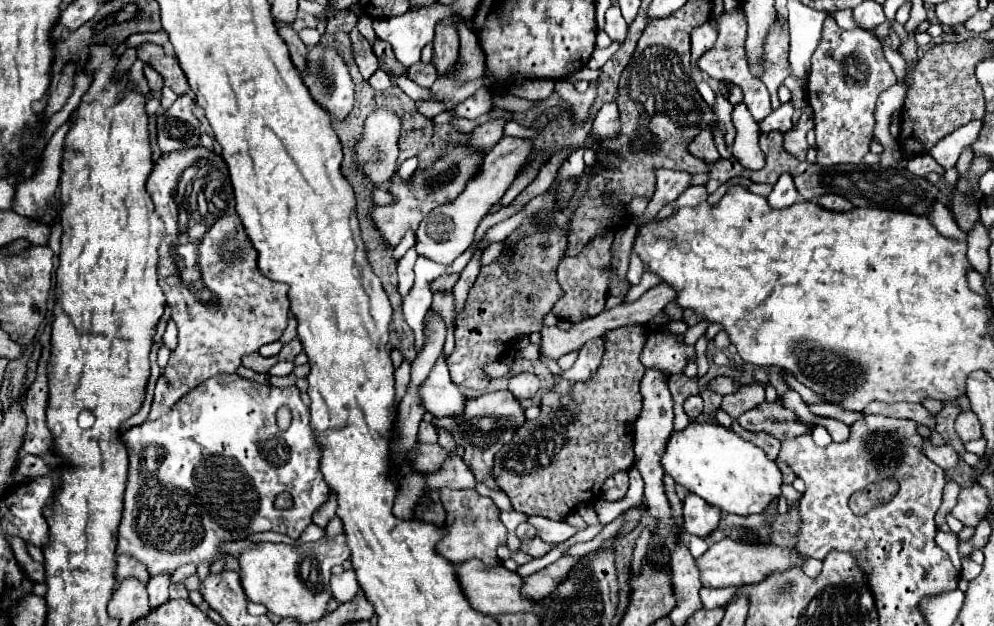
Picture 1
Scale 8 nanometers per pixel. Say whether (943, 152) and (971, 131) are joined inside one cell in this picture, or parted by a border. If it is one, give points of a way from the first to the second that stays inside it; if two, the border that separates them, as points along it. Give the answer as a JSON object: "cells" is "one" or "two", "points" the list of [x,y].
{"cells":"one","points":[[958,144]]}

